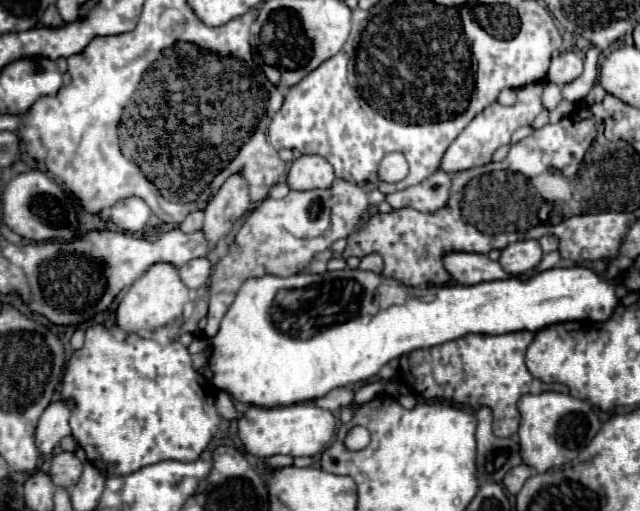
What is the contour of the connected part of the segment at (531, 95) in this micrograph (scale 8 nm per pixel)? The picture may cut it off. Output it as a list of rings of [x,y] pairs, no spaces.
[[[537,81],[537,83],[529,83],[521,89],[517,89],[517,103],[513,107],[503,107],[499,103],[491,103],[489,107],[485,107],[467,127],[465,131],[451,143],[451,147],[447,149],[443,161],[441,161],[441,171],[449,171],[449,173],[457,173],[457,171],[465,171],[471,167],[479,167],[479,165],[487,165],[491,163],[493,153],[511,141],[511,135],[525,125],[531,125],[533,119],[543,111],[541,107],[541,91],[543,91],[545,83]]]

